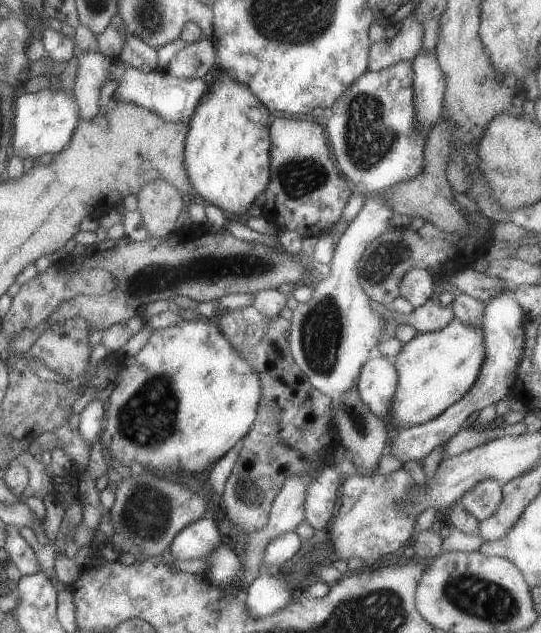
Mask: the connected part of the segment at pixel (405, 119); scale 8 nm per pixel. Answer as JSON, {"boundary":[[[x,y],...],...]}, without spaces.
{"boundary":[[[413,60],[400,61],[379,71],[368,69],[335,100],[334,114],[324,119],[324,127],[339,171],[354,183],[355,193],[343,213],[345,221],[353,219],[357,201],[366,201],[366,194],[412,180],[422,172],[427,133],[418,123],[414,107]]]}

